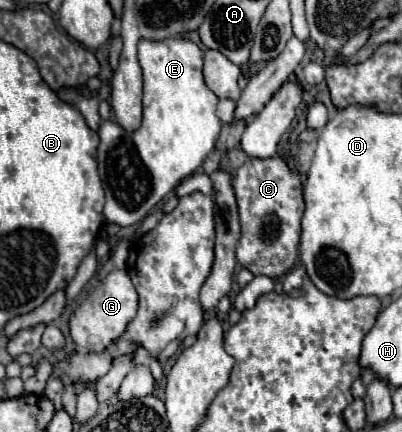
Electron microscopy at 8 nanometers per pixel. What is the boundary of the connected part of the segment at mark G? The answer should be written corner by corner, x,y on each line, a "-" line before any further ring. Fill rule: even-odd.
111,270
75,308
69,318
69,334
81,348
103,352
121,332
125,332
129,320
137,314
137,292
125,270

